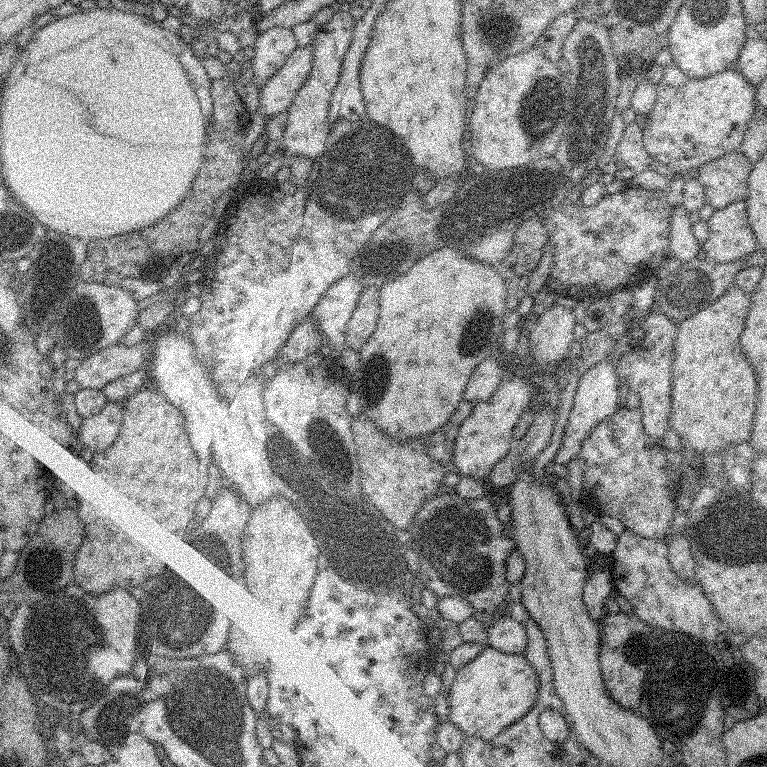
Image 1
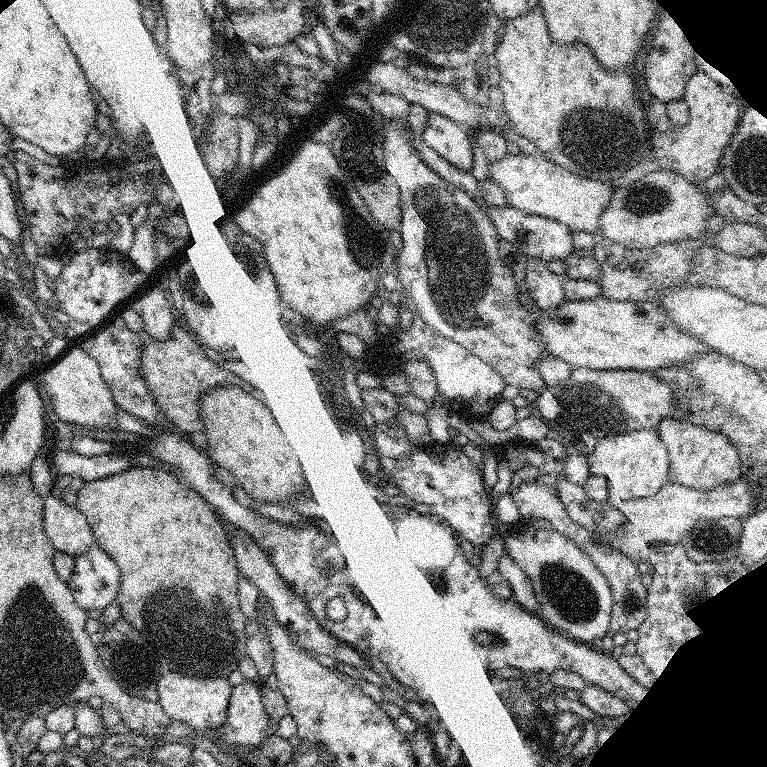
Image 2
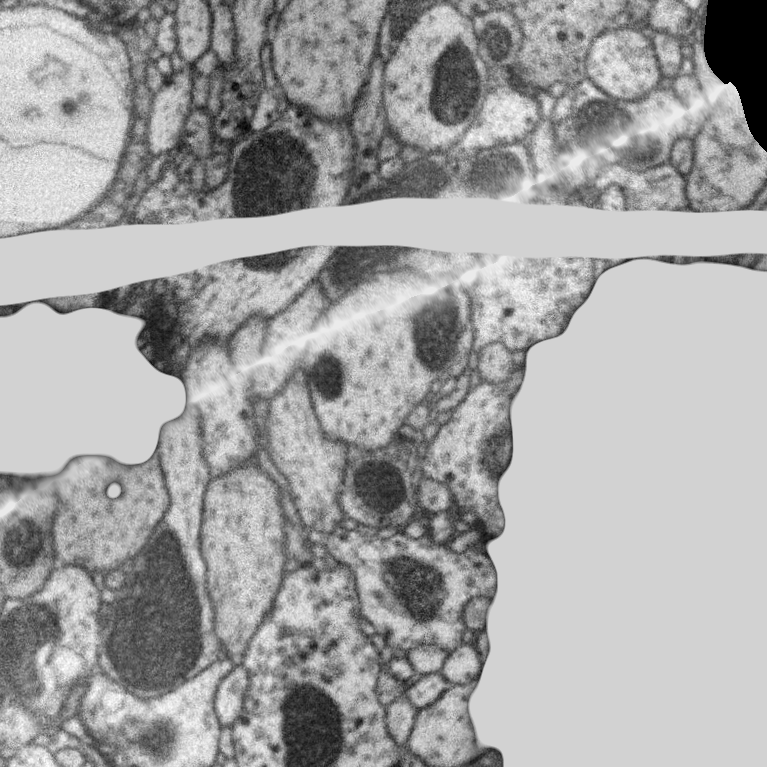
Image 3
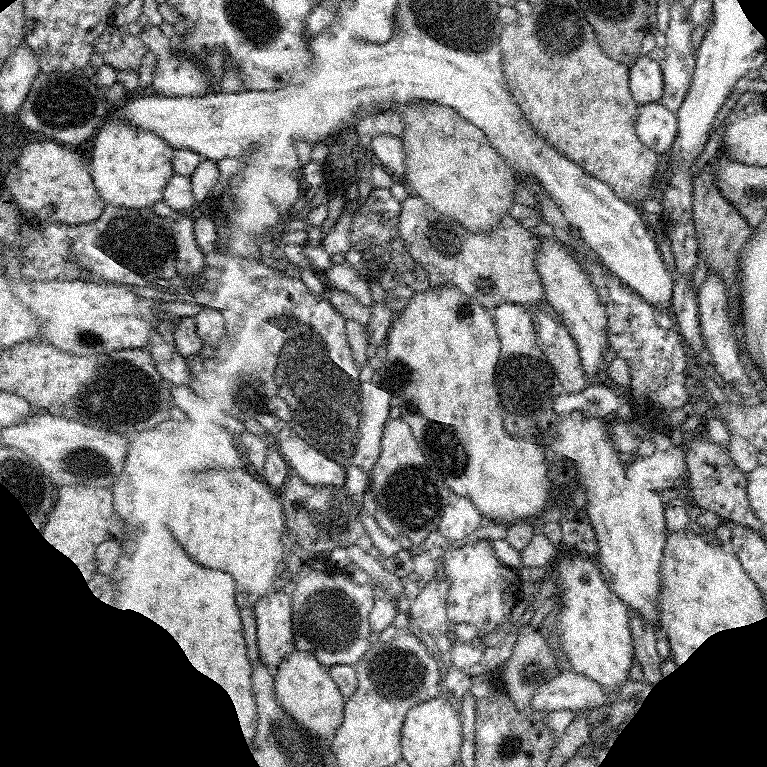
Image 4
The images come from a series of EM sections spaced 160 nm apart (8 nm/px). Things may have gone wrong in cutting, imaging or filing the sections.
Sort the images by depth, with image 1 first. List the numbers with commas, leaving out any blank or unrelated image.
1, 3, 4, 2

